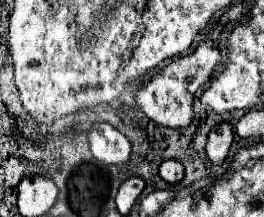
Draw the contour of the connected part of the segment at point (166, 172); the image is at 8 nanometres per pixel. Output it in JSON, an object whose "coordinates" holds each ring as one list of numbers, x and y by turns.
{"coordinates":[[167,159,159,167,159,175,167,183,177,183,183,179,183,165,177,159]]}

